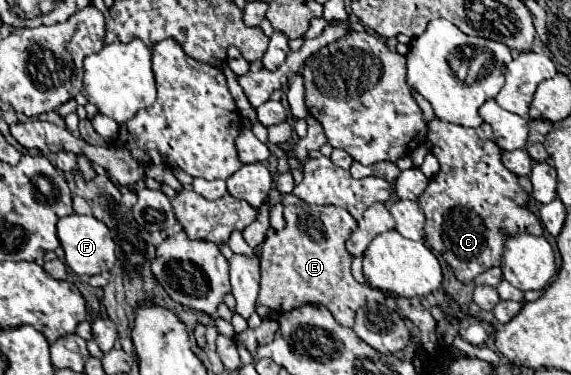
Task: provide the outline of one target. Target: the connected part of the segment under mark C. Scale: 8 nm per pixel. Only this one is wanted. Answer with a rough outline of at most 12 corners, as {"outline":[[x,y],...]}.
{"outline":[[428,124],[440,172],[416,200],[460,282],[542,226],[490,124]]}

